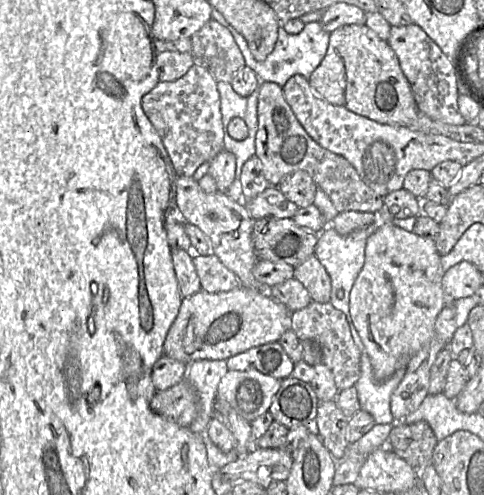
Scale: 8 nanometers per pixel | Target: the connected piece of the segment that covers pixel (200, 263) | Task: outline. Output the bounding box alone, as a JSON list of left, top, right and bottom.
[193,254,240,293]

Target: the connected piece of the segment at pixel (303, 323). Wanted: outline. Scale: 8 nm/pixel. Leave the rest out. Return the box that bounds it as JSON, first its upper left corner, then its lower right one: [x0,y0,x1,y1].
[291,301,361,392]

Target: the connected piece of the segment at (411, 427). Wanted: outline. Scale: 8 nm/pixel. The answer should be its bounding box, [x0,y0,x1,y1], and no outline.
[389,421,438,471]

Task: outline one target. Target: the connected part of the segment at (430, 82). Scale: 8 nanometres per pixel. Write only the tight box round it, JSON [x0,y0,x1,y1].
[387,23,466,123]

